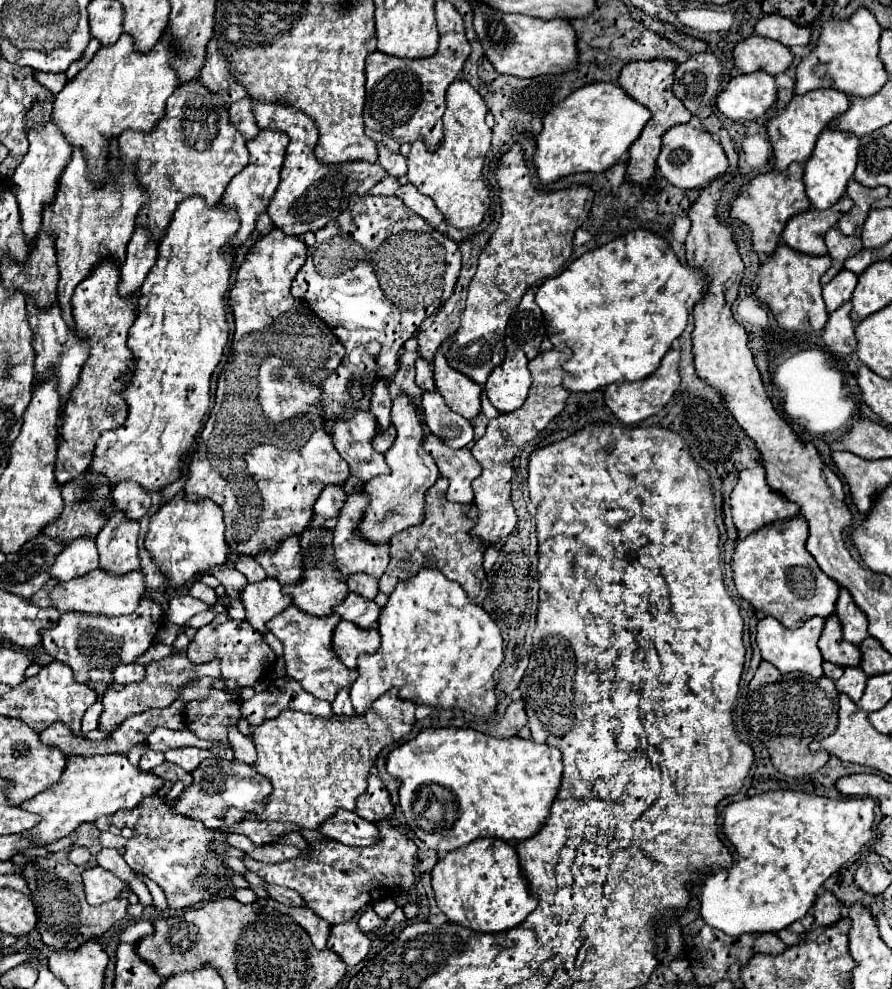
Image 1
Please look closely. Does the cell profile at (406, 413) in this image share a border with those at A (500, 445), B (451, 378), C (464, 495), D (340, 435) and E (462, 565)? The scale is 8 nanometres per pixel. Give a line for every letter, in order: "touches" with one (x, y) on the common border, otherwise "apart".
A: apart
B: apart
C: touches (430, 455)
D: touches (381, 474)
E: touches (422, 517)

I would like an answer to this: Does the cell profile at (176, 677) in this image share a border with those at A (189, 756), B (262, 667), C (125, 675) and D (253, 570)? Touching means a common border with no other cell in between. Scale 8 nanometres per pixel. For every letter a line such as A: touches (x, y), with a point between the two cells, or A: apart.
A: apart
B: touches (204, 663)
C: touches (138, 681)
D: apart

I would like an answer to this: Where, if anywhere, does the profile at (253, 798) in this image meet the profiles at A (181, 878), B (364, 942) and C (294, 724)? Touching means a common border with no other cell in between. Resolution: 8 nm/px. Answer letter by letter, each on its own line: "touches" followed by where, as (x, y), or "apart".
A: touches (191, 817)
B: apart
C: touches (264, 801)

